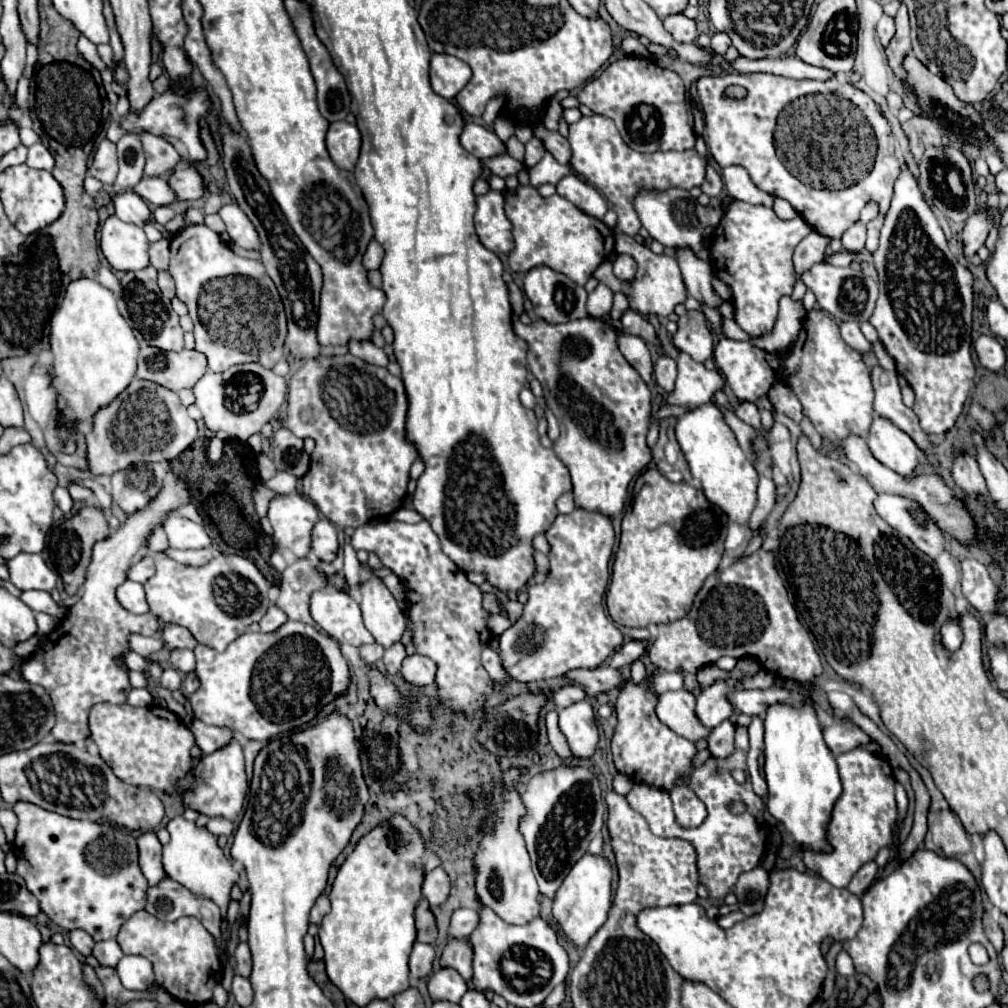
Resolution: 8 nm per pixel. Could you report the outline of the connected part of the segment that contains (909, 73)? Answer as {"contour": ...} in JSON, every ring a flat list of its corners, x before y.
{"contour":[[912,54,904,56,902,68,906,72,906,86,916,94,918,108,928,118,934,118,940,124,942,132,946,134,946,138,950,142,958,142,958,144,980,144,980,140,982,140,982,146,984,148,988,148,990,152,996,152,994,146,992,146,992,142,986,138,986,134,982,130,980,114,970,104,964,104,962,100,958,100,954,96,950,84,942,76,936,76,936,74,928,72,928,68,924,68,924,64,920,64,920,60,916,60,916,56,912,56]]}

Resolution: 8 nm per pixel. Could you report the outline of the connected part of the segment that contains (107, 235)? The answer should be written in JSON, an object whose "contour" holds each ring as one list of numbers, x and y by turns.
{"contour":[[110,216,100,230,100,248,114,270,130,272,148,266,148,238,142,228]]}

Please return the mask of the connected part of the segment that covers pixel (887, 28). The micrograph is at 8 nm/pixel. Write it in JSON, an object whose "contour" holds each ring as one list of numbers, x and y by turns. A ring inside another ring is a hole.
{"contour":[[888,14,882,16,882,20,878,24,878,36,880,36,882,46,886,46,890,42,890,38,894,36,894,18,892,16,888,16]]}

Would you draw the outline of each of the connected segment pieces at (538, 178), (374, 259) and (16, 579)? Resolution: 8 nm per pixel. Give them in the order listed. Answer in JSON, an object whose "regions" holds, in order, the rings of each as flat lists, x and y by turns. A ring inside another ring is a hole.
{"regions":[[[544,154,544,158,530,170,530,184,536,188,540,184,558,184,560,178,564,178,570,172,570,166,562,166,554,160,552,154]],[[374,240,370,242,364,258,362,258,362,264,366,270,378,270,380,264,382,264,382,256,384,256,384,250,380,248,380,244,376,244]],[[18,554,6,562,10,570,10,580,20,590,46,590,56,586,56,574,46,566,40,554]]]}

